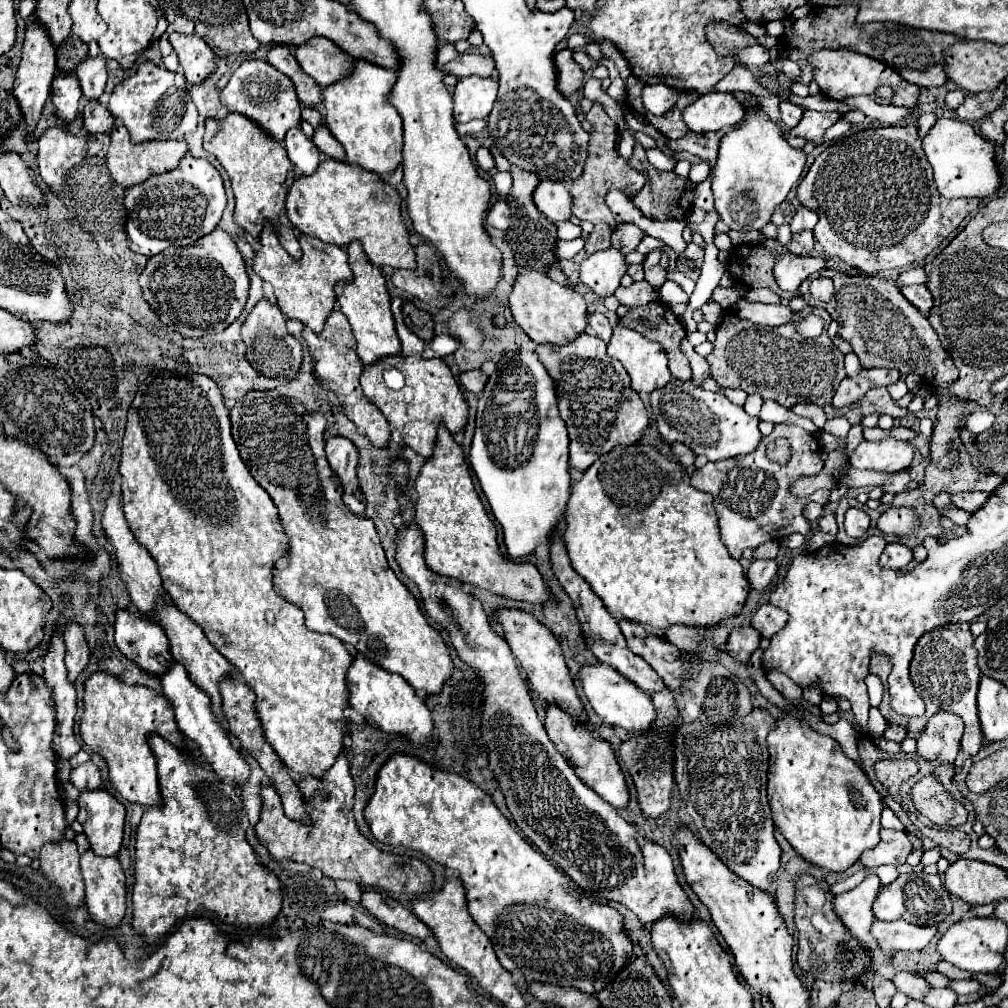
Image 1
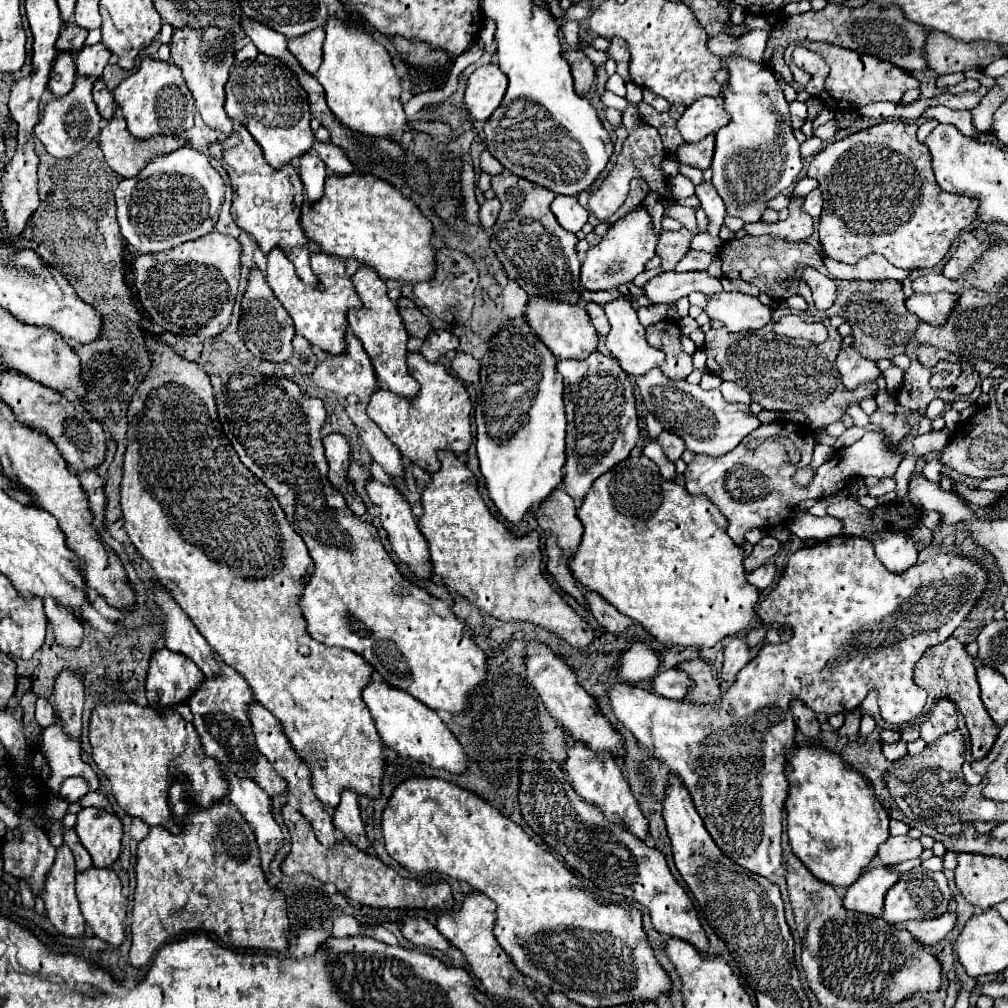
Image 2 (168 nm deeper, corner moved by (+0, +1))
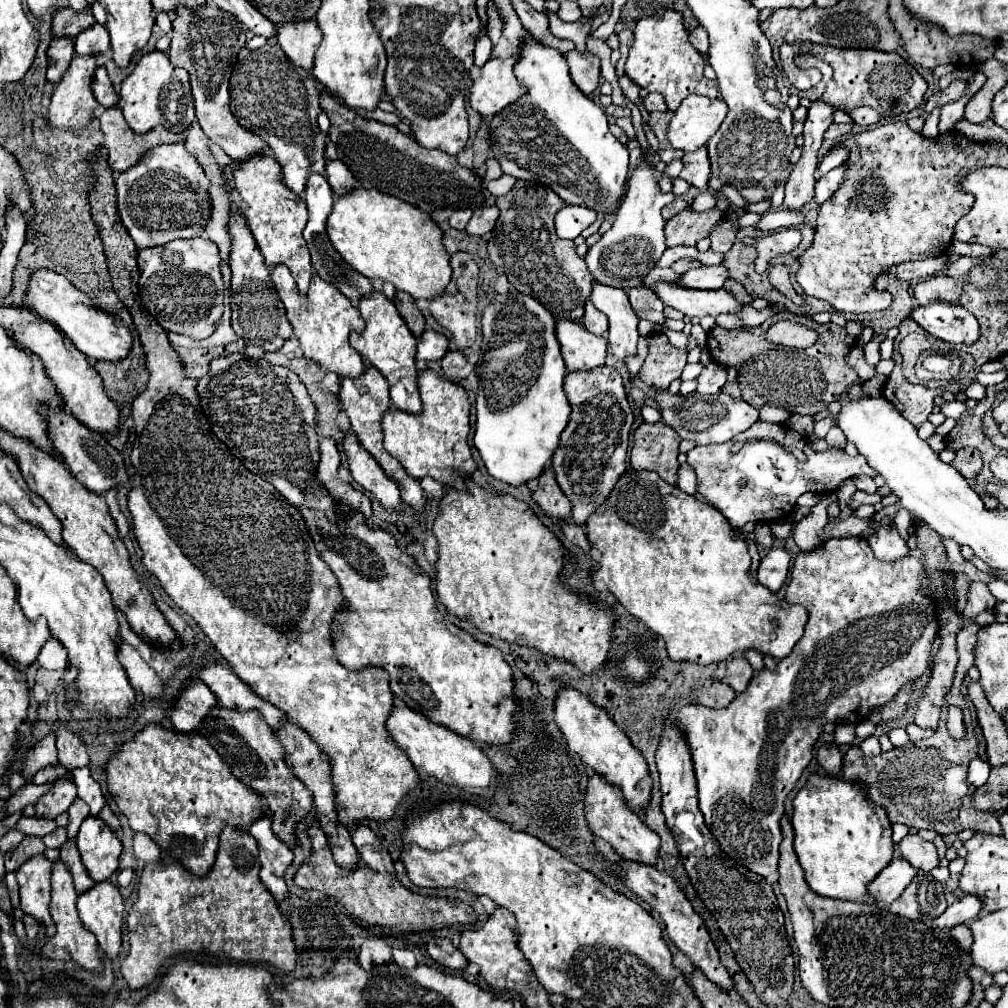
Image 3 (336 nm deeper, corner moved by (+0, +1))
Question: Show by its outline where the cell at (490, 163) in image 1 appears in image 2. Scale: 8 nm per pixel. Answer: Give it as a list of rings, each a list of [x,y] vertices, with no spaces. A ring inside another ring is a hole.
[[[487,149],[481,153],[481,171],[489,173],[489,175],[497,175],[503,171],[501,163],[497,163],[497,159]]]

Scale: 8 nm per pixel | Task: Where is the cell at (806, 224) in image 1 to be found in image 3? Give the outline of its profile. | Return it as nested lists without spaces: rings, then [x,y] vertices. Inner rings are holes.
[[[845,161],[843,165],[831,169],[827,175],[823,175],[823,177],[817,181],[817,185],[815,185],[815,197],[813,197],[813,201],[819,203],[819,205],[823,205],[823,203],[841,187],[847,169],[849,169],[849,163]]]

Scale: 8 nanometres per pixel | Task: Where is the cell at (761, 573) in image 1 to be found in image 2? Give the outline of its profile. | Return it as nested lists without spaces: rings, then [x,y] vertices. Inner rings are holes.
[[[765,563],[765,565],[761,565],[759,569],[747,573],[747,581],[749,581],[751,585],[755,585],[757,589],[769,587],[771,581],[773,581],[773,577],[775,577],[775,565],[773,565],[773,563]]]

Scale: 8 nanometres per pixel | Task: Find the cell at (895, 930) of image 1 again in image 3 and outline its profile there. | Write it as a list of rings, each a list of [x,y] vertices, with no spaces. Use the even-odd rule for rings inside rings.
[[[965,895],[963,899],[957,899],[953,905],[949,905],[945,909],[945,913],[935,919],[935,925],[953,929],[955,925],[971,923],[977,917],[977,913],[981,911],[981,907],[983,905],[981,905],[981,899],[977,895]]]

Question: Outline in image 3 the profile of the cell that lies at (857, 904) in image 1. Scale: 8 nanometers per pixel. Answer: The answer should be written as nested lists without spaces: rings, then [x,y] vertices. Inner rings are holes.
[[[893,859],[891,865],[885,867],[885,871],[881,871],[881,875],[877,875],[873,883],[869,883],[869,893],[879,905],[889,905],[905,891],[915,875],[917,869],[909,861]]]

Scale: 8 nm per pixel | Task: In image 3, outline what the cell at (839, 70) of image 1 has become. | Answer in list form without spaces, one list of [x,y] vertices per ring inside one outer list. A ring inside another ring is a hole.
[[[813,43],[797,45],[801,45],[801,51],[797,55],[809,53],[817,59],[827,61],[833,67],[833,77],[827,83],[823,101],[835,105],[841,111],[851,111],[855,107],[869,105],[883,119],[891,119],[901,113],[909,113],[923,103],[923,95],[927,91],[925,79],[915,71],[913,65],[905,63],[905,59],[897,53],[885,53],[877,49],[837,49]]]

